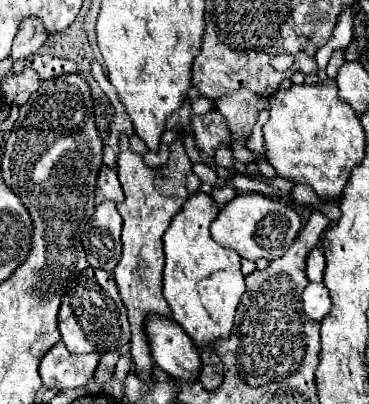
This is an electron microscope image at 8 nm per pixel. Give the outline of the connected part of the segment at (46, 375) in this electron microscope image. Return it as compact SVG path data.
M56 342L40 360L40 376L44 386L52 388L82 388L98 368L98 354L72 354L64 342Z

